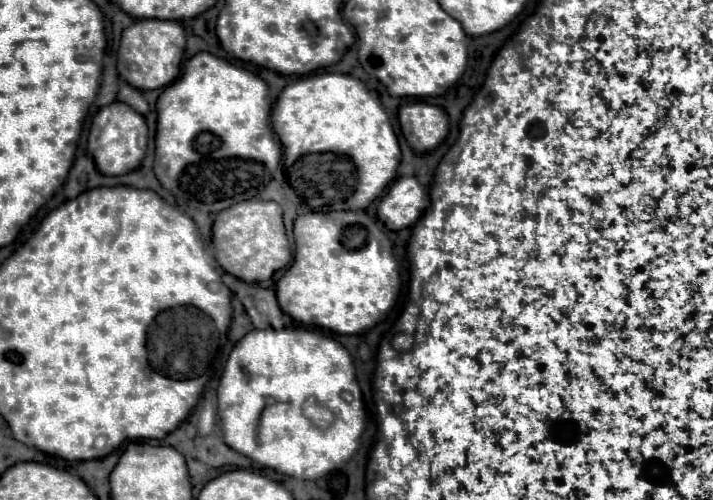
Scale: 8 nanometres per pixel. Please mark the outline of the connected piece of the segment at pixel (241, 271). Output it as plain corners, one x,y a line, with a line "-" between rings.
241,201
241,205
233,205
229,209
223,209
213,223
213,249
217,263
231,275
235,275
241,281
247,283
259,283
267,281
275,271
283,269
291,261
291,249
283,227
283,211
275,201

